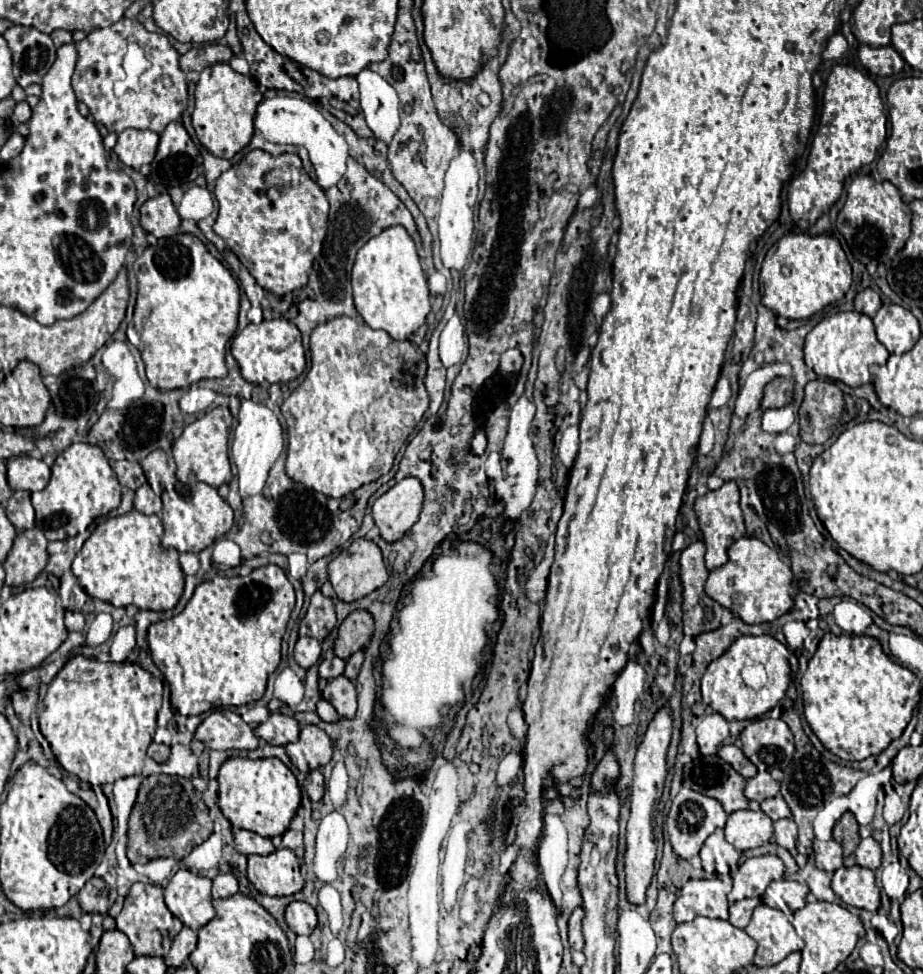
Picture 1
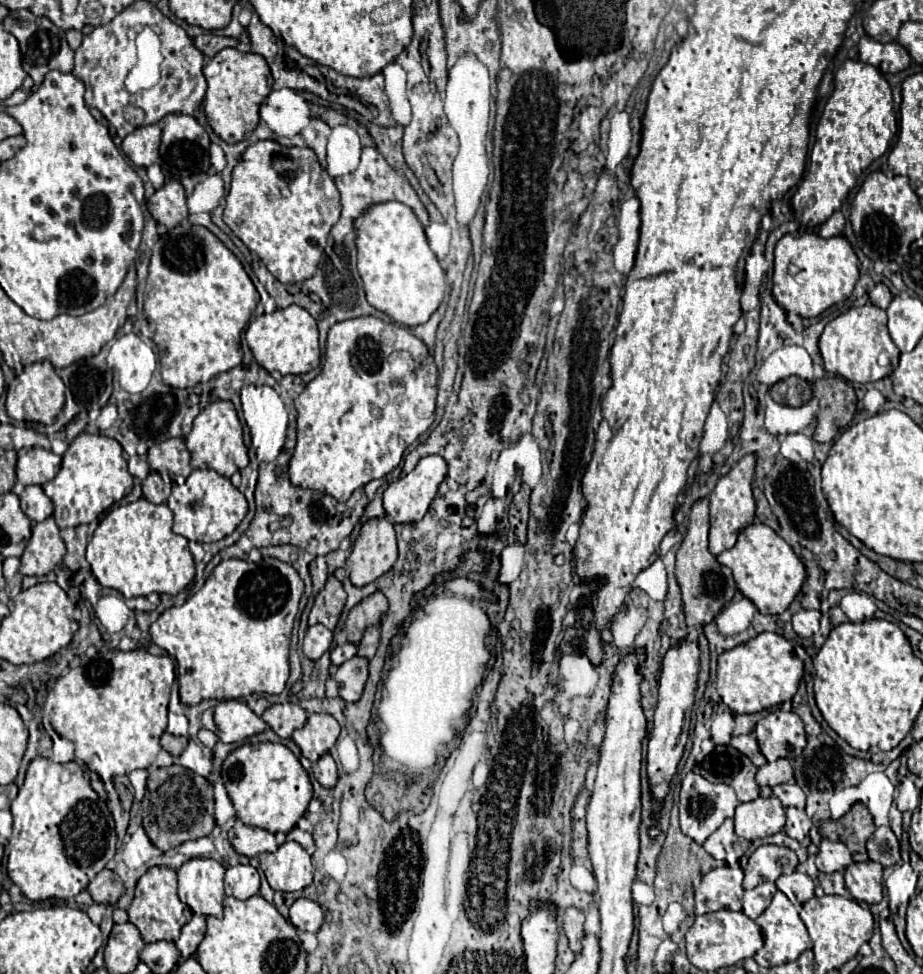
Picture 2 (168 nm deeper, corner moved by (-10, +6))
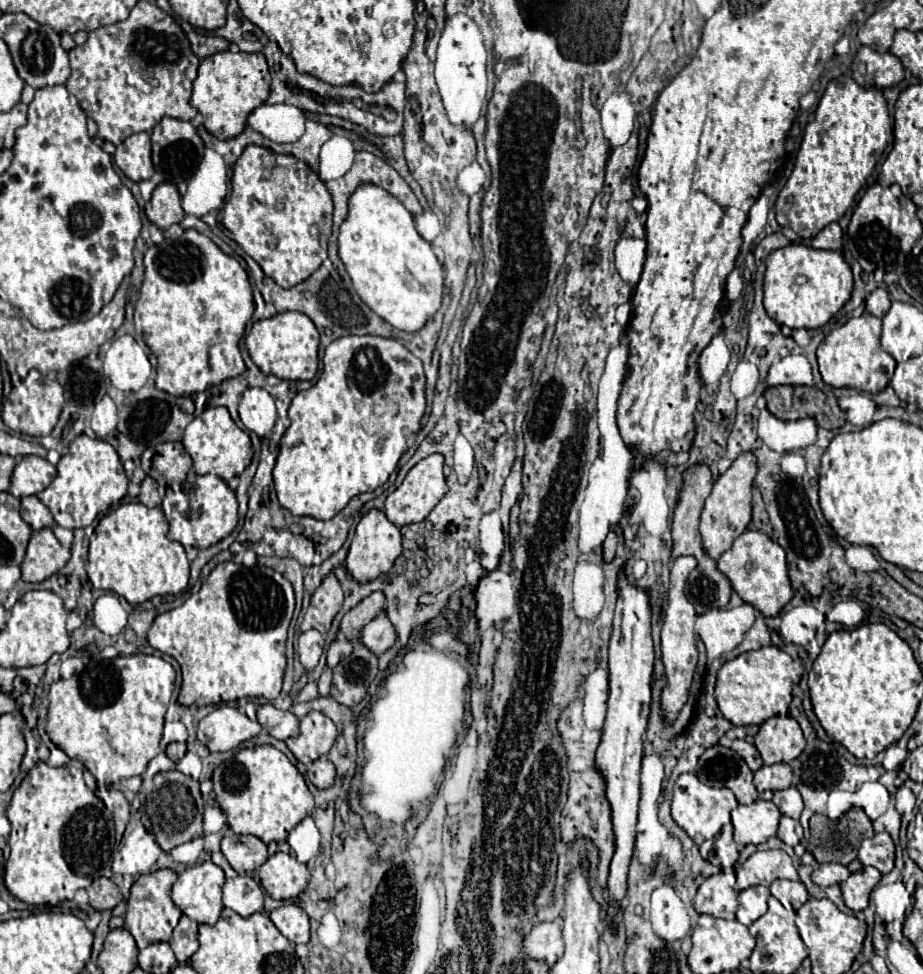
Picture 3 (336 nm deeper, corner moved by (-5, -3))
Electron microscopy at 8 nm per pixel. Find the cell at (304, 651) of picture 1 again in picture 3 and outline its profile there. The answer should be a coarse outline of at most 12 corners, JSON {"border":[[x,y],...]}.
{"border":[[319,631],[299,635],[301,665],[311,673],[319,663],[325,637]]}

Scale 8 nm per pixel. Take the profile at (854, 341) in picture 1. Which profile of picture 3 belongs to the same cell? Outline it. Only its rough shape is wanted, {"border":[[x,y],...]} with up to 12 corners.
{"border":[[869,313],[817,347],[831,387],[879,393],[895,371]]}

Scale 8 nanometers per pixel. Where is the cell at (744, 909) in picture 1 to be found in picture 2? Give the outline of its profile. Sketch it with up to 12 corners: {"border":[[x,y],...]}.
{"border":[[774,882],[744,892],[742,912],[752,920],[766,910]]}

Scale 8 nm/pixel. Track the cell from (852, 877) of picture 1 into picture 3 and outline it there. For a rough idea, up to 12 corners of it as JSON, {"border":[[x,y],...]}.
{"border":[[863,867],[841,883],[843,901],[851,911],[869,905],[881,881],[875,867]]}

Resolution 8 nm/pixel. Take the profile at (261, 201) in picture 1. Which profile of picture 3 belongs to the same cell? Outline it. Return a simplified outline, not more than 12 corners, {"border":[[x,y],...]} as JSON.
{"border":[[247,145],[221,225],[289,289],[327,253],[331,193]]}

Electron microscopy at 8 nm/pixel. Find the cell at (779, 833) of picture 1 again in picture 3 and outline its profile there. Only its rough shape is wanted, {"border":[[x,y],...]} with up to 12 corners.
{"border":[[781,817],[777,837],[795,847],[803,827],[791,817]]}

